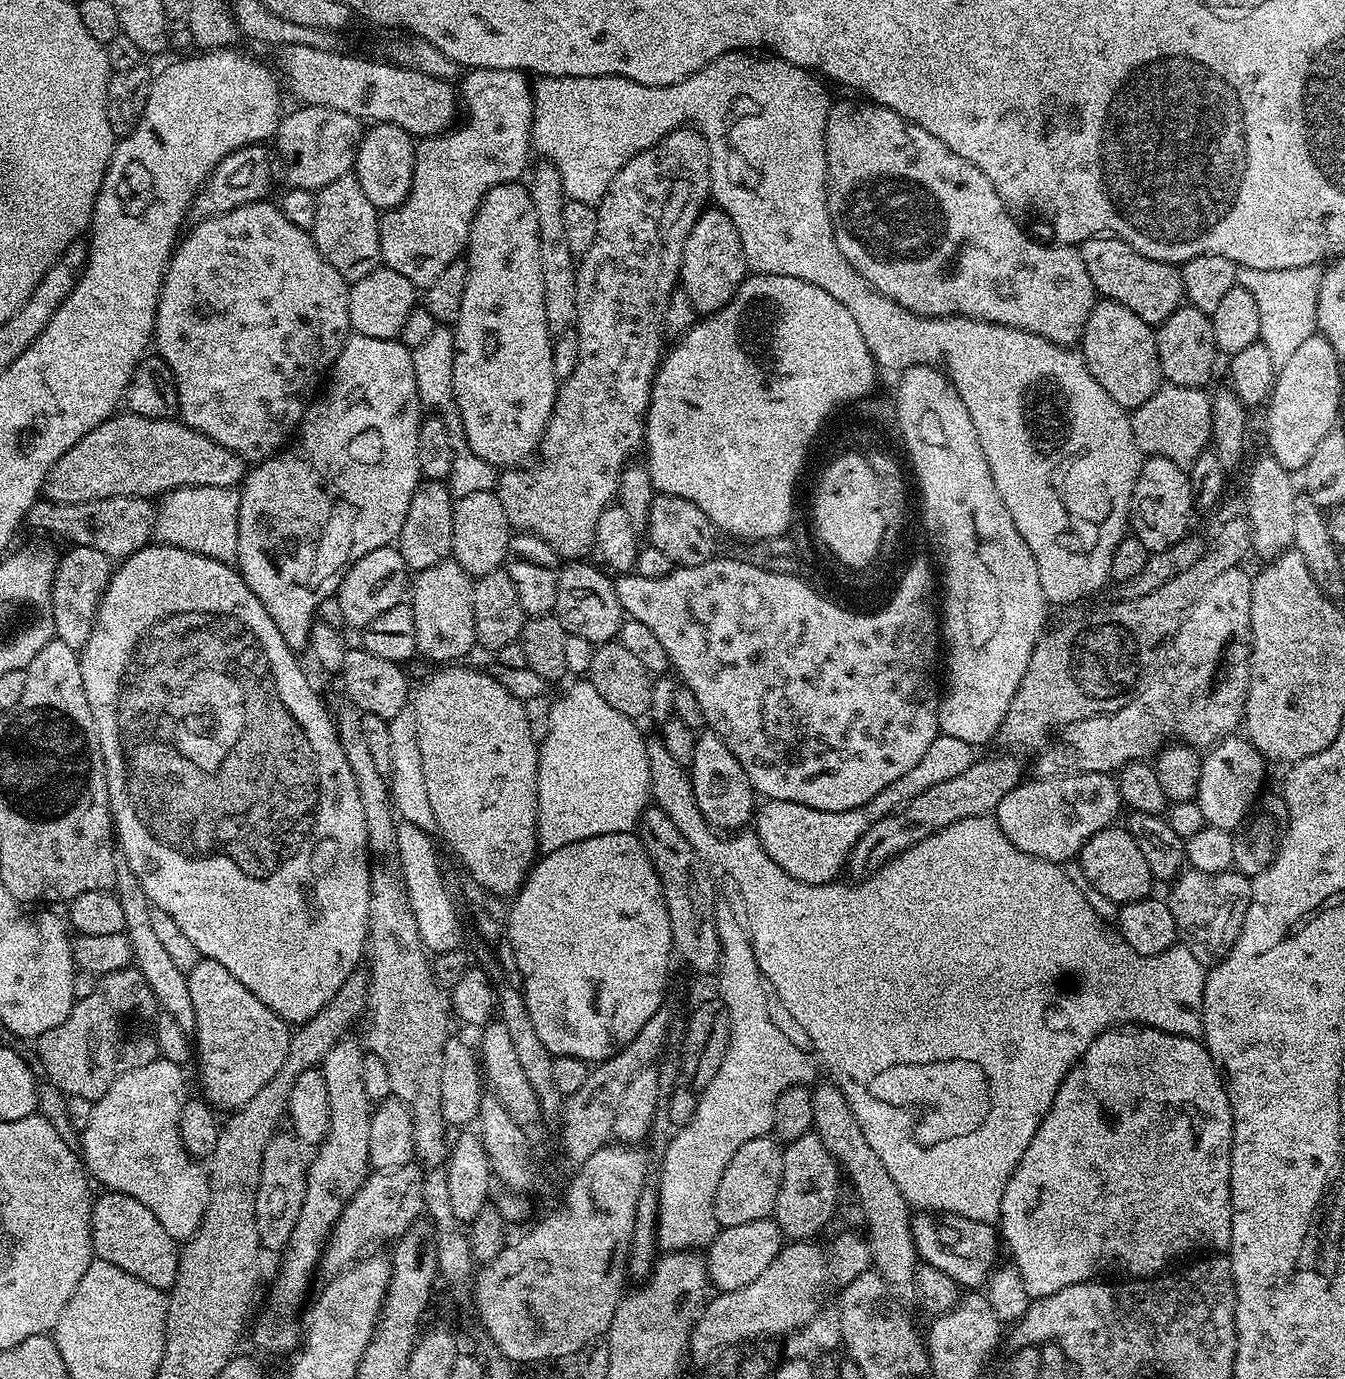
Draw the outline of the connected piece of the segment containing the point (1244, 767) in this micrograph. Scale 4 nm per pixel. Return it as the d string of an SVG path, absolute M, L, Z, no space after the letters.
M1240 734L1227 736L1207 749L1200 762L1198 794L1195 798L1204 815L1205 825L1235 833L1247 821L1253 811L1252 803L1264 788L1264 767L1266 761L1263 754Z

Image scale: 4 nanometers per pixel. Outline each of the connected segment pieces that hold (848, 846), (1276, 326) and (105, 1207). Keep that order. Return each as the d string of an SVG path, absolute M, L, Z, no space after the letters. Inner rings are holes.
M903 779L892 782L862 806L846 811L820 811L802 806L801 803L767 800L759 805L755 813L754 831L762 842L763 849L786 874L808 885L824 885L833 883L839 877L837 875L847 865L848 855L857 844L858 838L874 822L888 815L888 798L907 802L916 796Z
M1315 264L1298 266L1290 270L1236 269L1236 283L1250 290L1260 315L1259 343L1266 346L1270 362L1277 366L1290 362L1306 338L1317 335L1316 315L1318 314L1318 286L1321 269Z
M104 1190L101 1193L95 1197L92 1206L93 1253L99 1259L118 1266L118 1270L126 1270L126 1274L138 1278L143 1284L161 1290L171 1289L180 1261L177 1241L162 1230L162 1222L158 1222L142 1202L121 1192Z

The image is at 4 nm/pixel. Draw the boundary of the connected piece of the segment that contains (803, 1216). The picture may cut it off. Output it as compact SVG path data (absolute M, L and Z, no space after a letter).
M814 1130L783 1145L782 1151L782 1182L778 1186L778 1198L772 1216L780 1228L781 1237L792 1242L811 1241L836 1216L842 1173L830 1150L822 1146L822 1138L818 1138Z

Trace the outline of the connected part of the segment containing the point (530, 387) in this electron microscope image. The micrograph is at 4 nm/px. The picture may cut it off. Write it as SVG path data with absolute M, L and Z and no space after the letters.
M523 183L499 184L484 195L468 235L466 259L466 294L462 294L462 314L454 325L452 399L460 413L468 449L498 470L507 470L537 455L558 391L552 365L554 337L548 330L542 303L538 222L534 202Z

